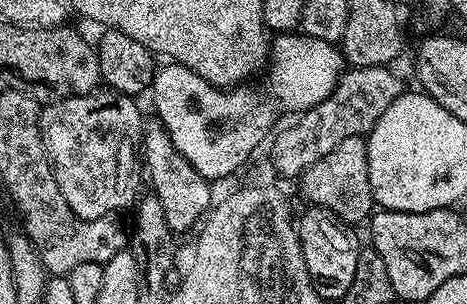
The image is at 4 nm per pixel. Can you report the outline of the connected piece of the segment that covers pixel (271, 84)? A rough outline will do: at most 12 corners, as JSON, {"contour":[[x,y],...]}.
{"contour":[[274,36],[259,89],[214,88],[160,66],[158,122],[202,179],[243,167],[278,114],[325,101],[345,67],[331,45]]}

